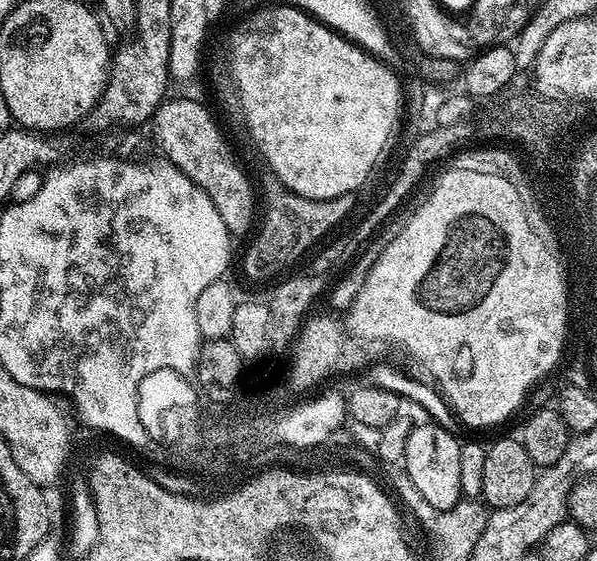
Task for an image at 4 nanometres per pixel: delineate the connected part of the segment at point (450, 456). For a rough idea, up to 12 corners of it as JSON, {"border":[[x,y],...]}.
{"border":[[429,419],[403,451],[409,484],[433,507],[456,507],[463,442]]}

